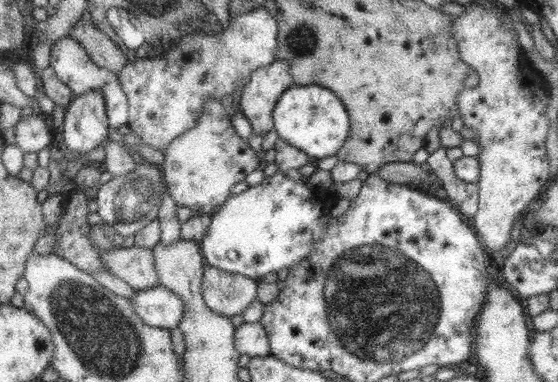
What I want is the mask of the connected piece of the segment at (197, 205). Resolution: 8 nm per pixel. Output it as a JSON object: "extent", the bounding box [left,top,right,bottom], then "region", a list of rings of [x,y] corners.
{"extent":[159,98,262,216],"region":[[[210,98],[205,101],[201,116],[196,123],[177,137],[168,149],[163,151],[164,162],[159,166],[167,193],[178,207],[188,207],[194,216],[213,215],[229,199],[230,190],[245,179],[248,173],[258,169],[262,160],[256,156],[248,140],[243,140],[232,127],[229,113],[224,110],[220,101]]]}

